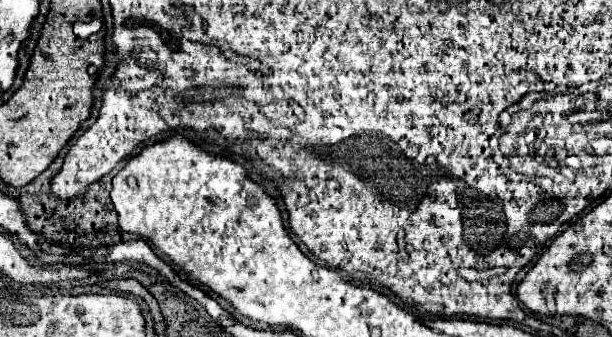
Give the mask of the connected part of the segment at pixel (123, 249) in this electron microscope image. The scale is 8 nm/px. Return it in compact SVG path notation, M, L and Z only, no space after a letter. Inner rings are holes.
M137 238L131 241L121 241L120 243L108 246L108 249L110 252L106 257L108 262L135 261L158 269L160 275L166 277L170 285L174 285L176 289L184 291L186 295L190 295L198 303L202 303L202 307L206 307L208 315L214 321L218 321L218 317L224 313L224 309L218 305L218 301L214 301L210 295L206 295L204 291L200 291L198 286L191 284L189 281L184 281L184 279L180 279L179 274L168 263L162 261L145 240Z

